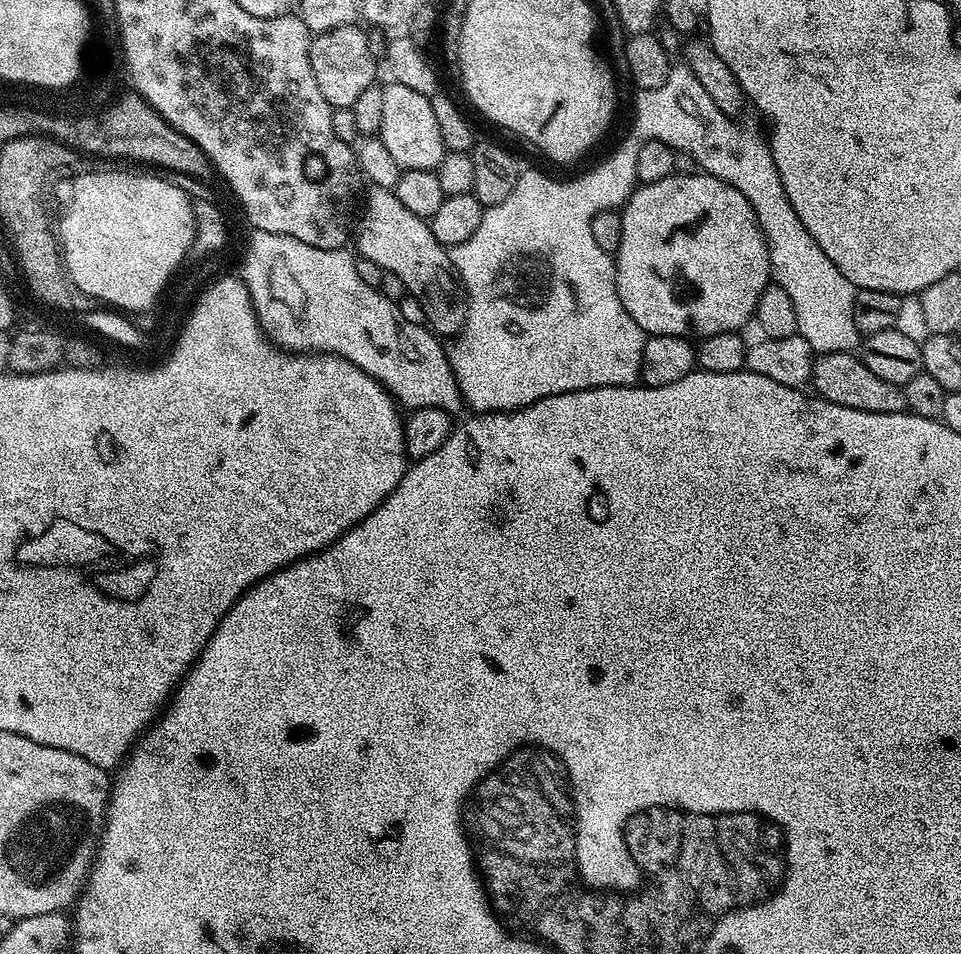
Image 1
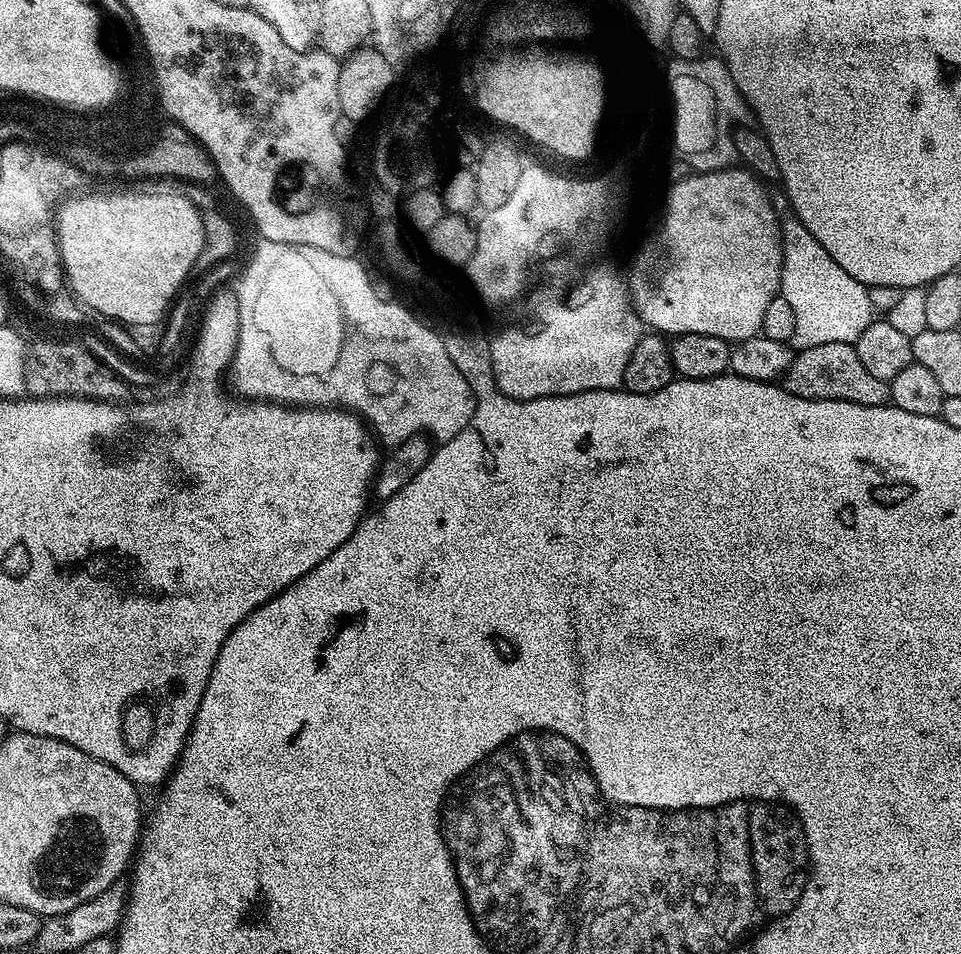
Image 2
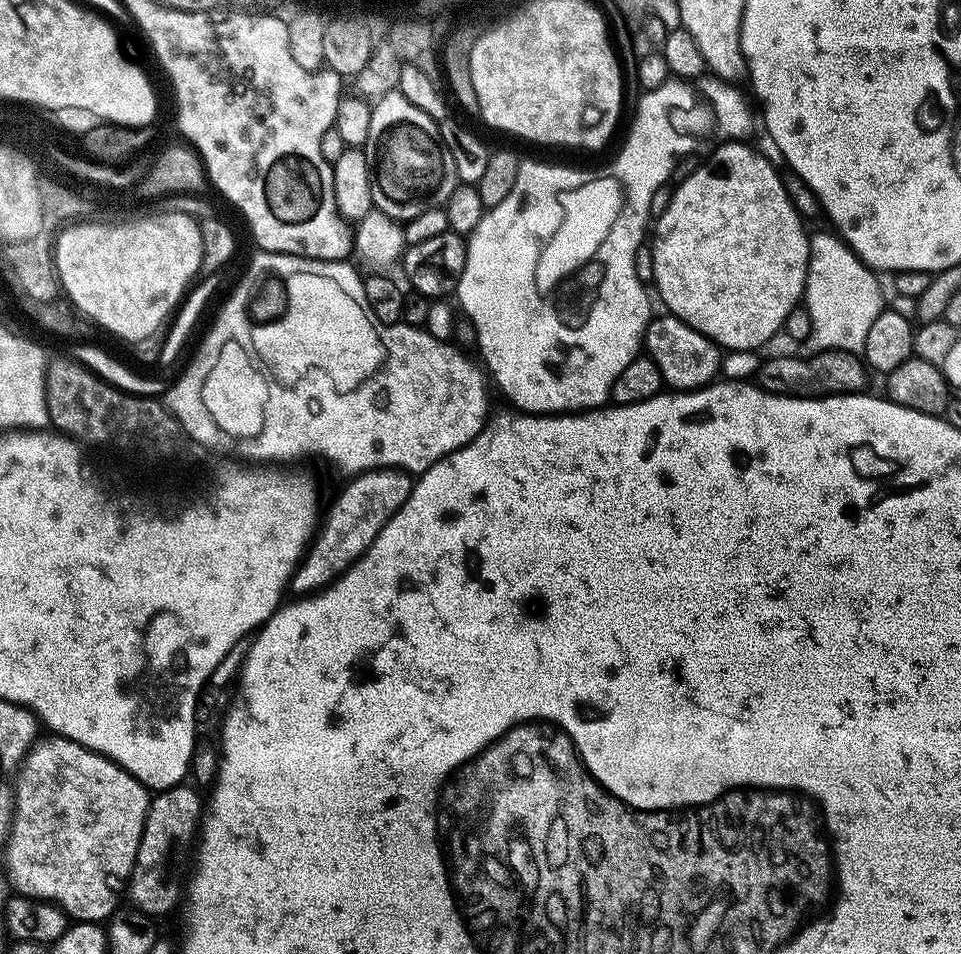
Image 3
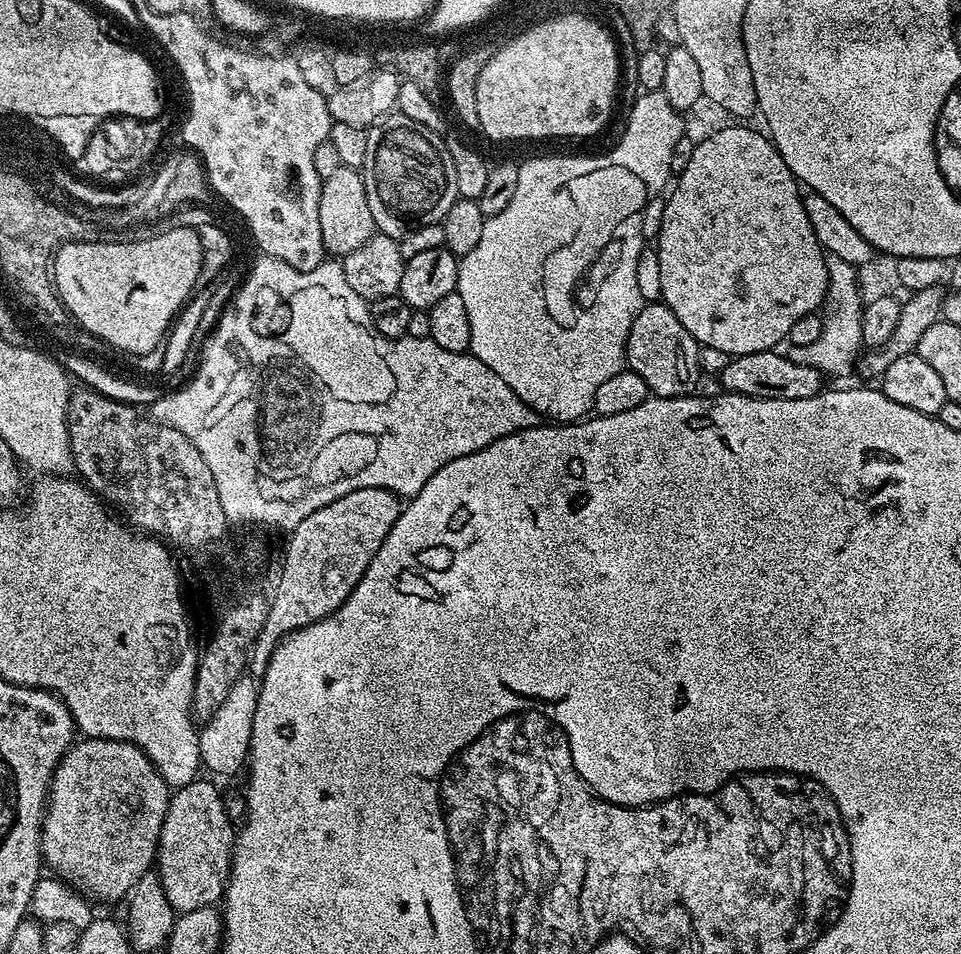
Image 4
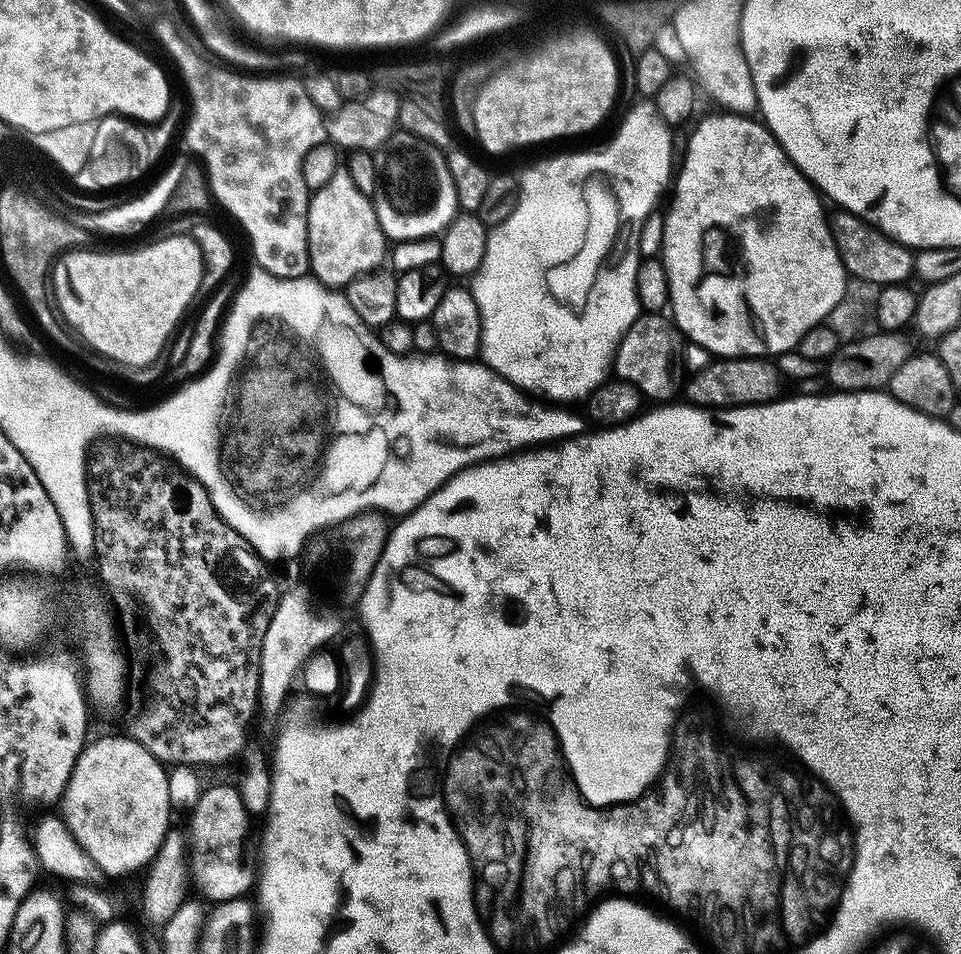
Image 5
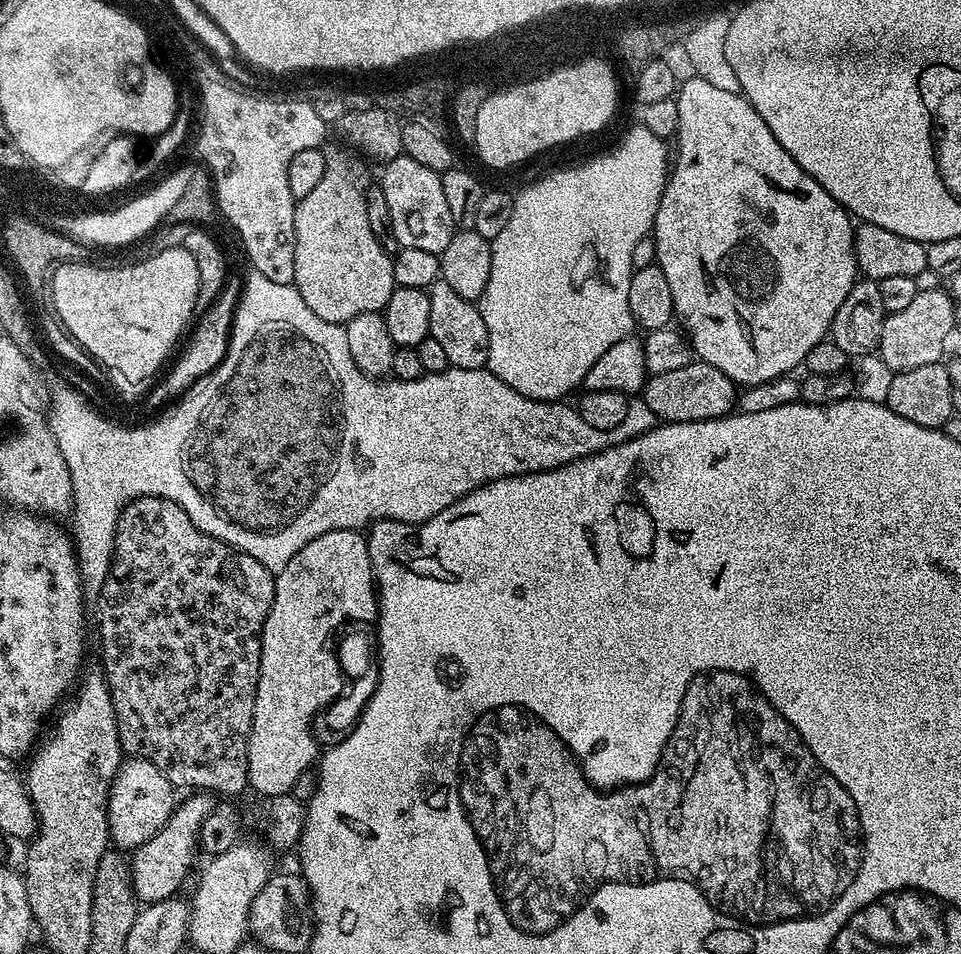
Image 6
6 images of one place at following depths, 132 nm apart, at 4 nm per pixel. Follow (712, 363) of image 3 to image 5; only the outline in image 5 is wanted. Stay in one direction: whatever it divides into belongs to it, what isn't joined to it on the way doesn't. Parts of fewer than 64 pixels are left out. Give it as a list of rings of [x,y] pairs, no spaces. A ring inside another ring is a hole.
[[[641,314],[626,330],[626,334],[616,346],[614,357],[614,376],[617,380],[625,380],[640,391],[641,397],[648,396],[652,402],[668,402],[673,399],[672,391],[677,391],[678,380],[672,377],[672,359],[677,359],[678,344],[669,317],[664,314]]]

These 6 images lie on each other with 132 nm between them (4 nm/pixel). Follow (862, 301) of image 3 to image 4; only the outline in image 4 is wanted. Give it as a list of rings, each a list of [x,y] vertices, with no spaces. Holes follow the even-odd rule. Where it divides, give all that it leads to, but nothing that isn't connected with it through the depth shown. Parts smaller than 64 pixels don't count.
[[[835,258],[828,262],[828,294],[826,297],[826,312],[824,316],[824,329],[822,338],[818,342],[810,342],[810,346],[801,348],[789,347],[786,354],[794,362],[802,366],[814,366],[819,372],[831,376],[840,376],[843,372],[848,372],[852,367],[857,367],[861,359],[864,335],[862,326],[864,325],[864,310],[860,297],[859,278],[857,276],[857,265],[844,262]]]

